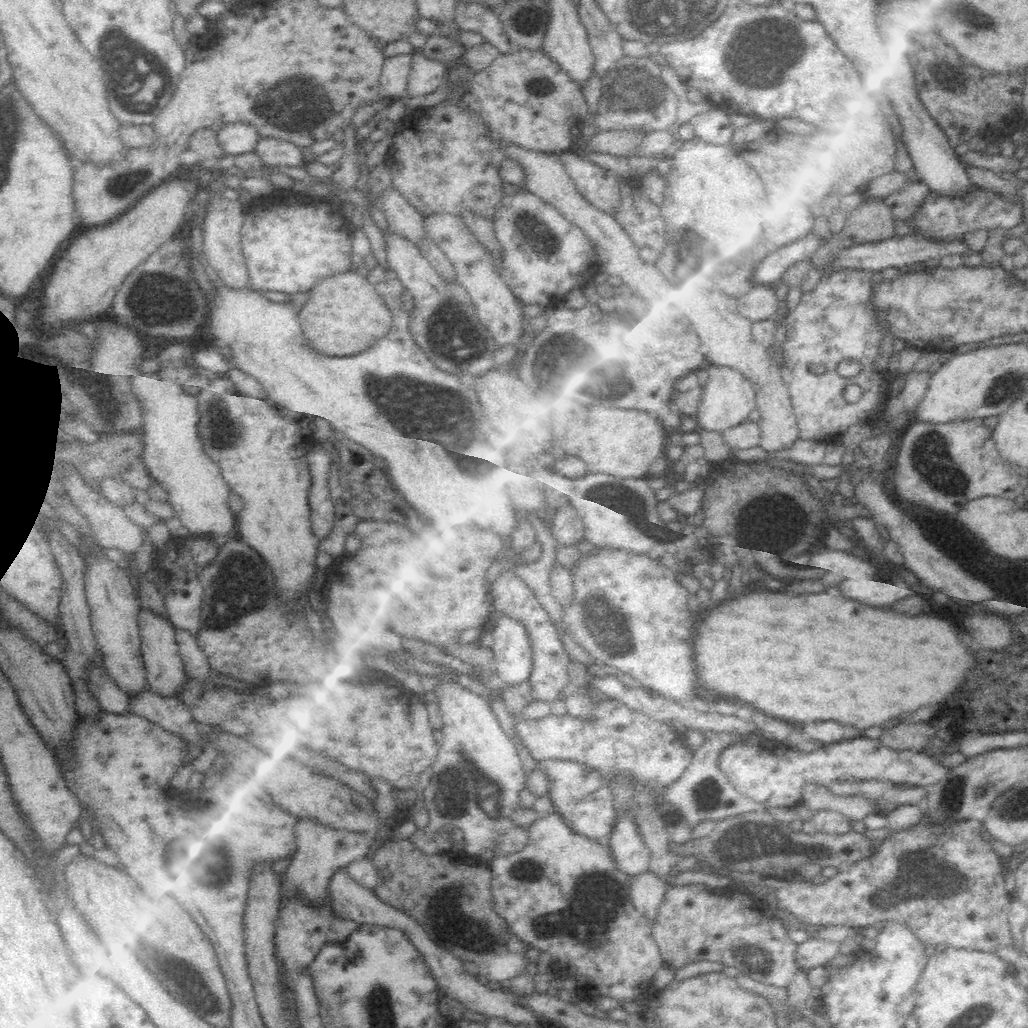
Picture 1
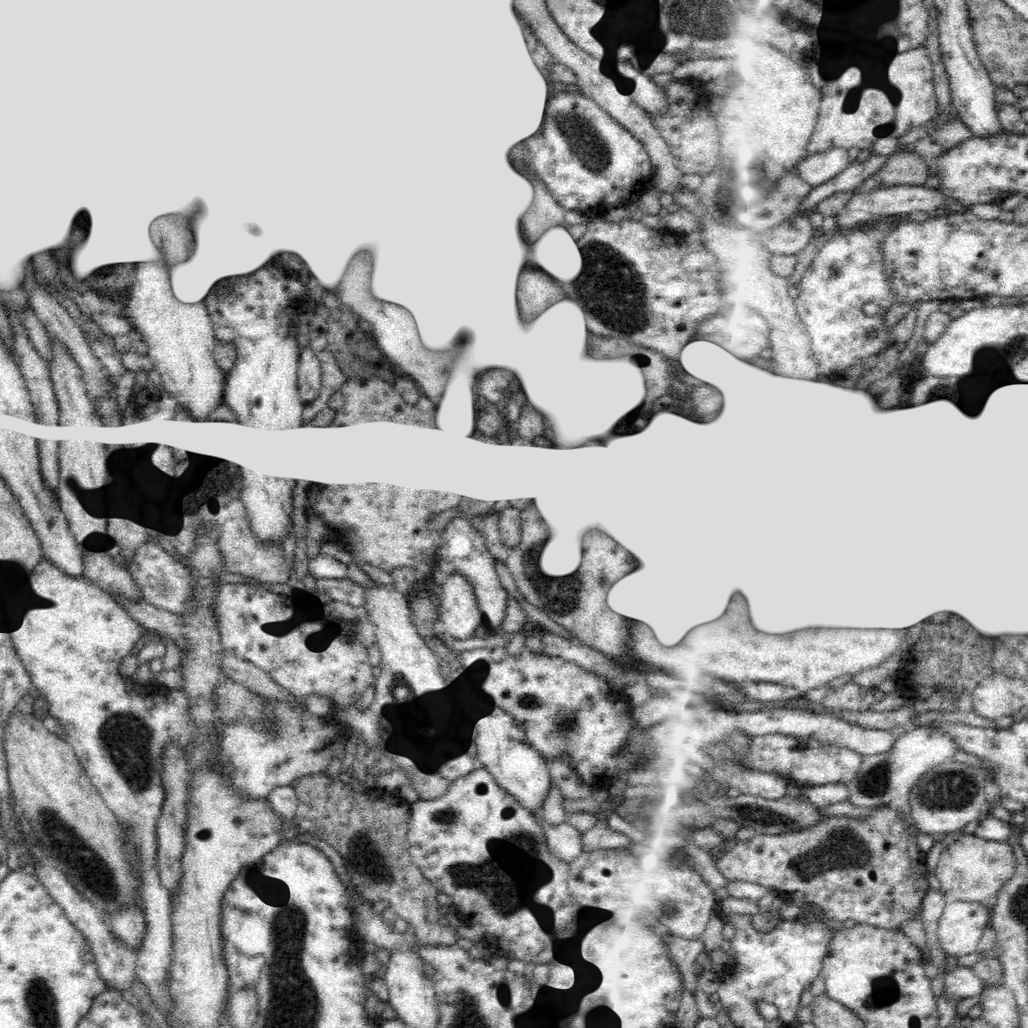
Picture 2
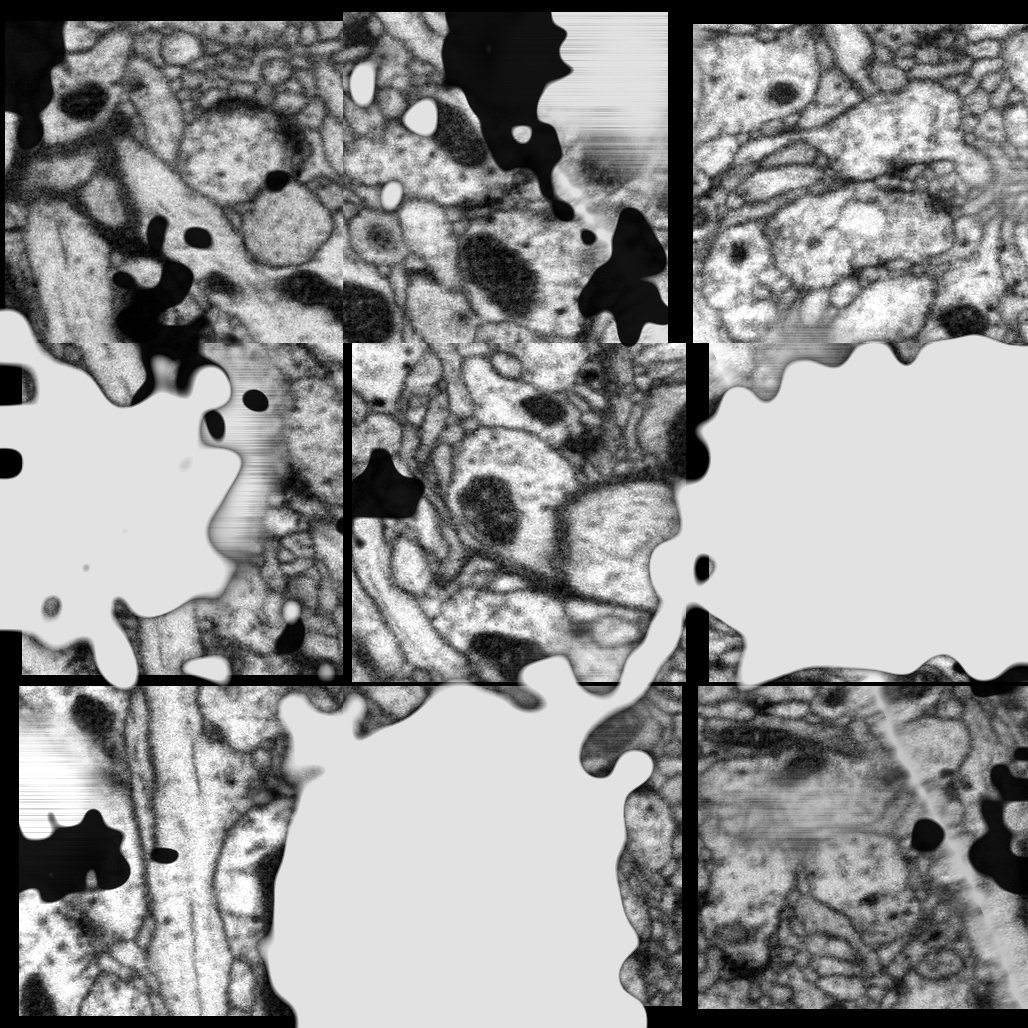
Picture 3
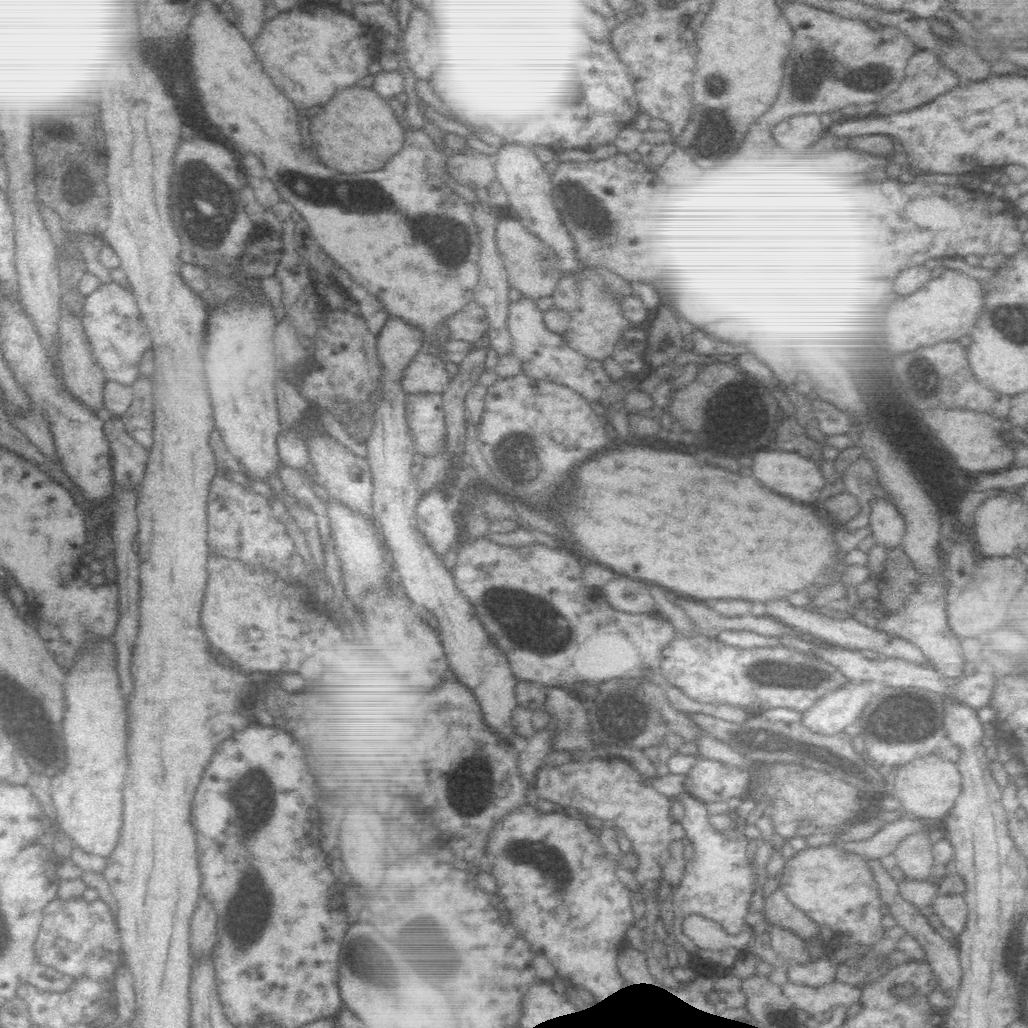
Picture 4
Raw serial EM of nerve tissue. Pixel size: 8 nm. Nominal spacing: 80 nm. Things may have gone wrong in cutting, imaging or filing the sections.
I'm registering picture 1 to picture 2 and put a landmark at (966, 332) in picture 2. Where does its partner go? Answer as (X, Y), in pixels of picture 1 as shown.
(947, 380)

